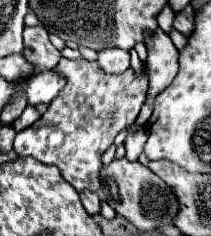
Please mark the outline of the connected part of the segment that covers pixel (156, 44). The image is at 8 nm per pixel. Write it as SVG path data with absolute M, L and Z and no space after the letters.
M157 30L153 36L147 36L147 50L149 50L149 58L145 66L145 74L149 78L147 96L155 98L177 76L179 52L163 30Z

